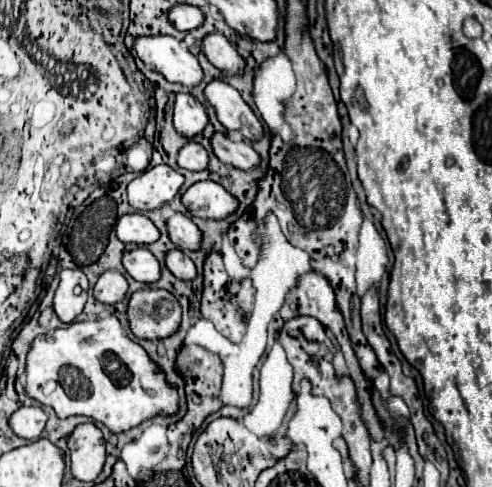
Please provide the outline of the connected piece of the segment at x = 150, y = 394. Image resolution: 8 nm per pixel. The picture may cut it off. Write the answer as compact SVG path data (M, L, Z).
M114 315L98 321L70 323L68 327L56 329L50 335L36 337L32 343L32 349L28 351L26 375L28 375L26 393L36 401L40 401L42 405L52 407L60 419L66 419L72 415L84 415L104 423L112 433L128 431L156 415L178 413L176 387L172 387L166 381L164 371L148 357L148 353L124 333L120 321Z

